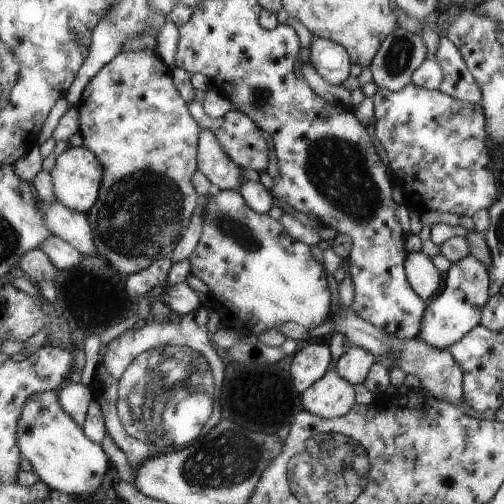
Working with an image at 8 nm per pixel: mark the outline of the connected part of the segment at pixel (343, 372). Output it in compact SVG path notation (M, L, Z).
M350 345L335 362L335 372L349 384L359 384L364 381L370 366L377 360L367 349Z

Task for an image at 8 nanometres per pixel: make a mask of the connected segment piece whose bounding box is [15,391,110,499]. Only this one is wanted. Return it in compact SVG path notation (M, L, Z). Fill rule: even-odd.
M43 391L31 395L23 403L15 432L21 458L32 464L39 480L45 483L49 490L67 492L88 499L99 488L110 461L101 445L91 442L58 403L57 391Z

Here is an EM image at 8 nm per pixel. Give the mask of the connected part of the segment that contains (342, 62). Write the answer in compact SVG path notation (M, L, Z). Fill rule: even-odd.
M312 36L306 60L329 84L341 85L349 76L350 60L347 51L327 39Z

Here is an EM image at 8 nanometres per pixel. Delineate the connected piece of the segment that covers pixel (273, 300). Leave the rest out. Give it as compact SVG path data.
M213 189L213 193L208 196L208 201L204 204L204 212L202 216L202 231L199 235L197 244L193 252L188 256L190 264L190 275L197 276L202 280L208 288L210 294L209 307L220 316L220 320L224 327L233 329L236 333L243 333L246 335L258 335L267 329L273 329L278 324L285 321L293 321L301 326L304 326L308 331L322 324L330 314L331 298L329 298L329 290L327 290L327 278L323 274L323 266L319 262L315 262L315 258L311 255L309 250L310 245L303 244L303 241L298 241L283 229L283 225L279 220L274 220L269 217L267 213L256 213L243 200L242 195L234 190L217 190Z

